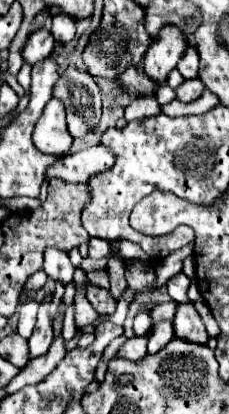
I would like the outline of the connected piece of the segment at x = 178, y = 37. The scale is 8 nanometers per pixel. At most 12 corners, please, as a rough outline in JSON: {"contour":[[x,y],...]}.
{"contour":[[164,27],[146,53],[144,73],[160,87],[176,69],[186,37]]}

